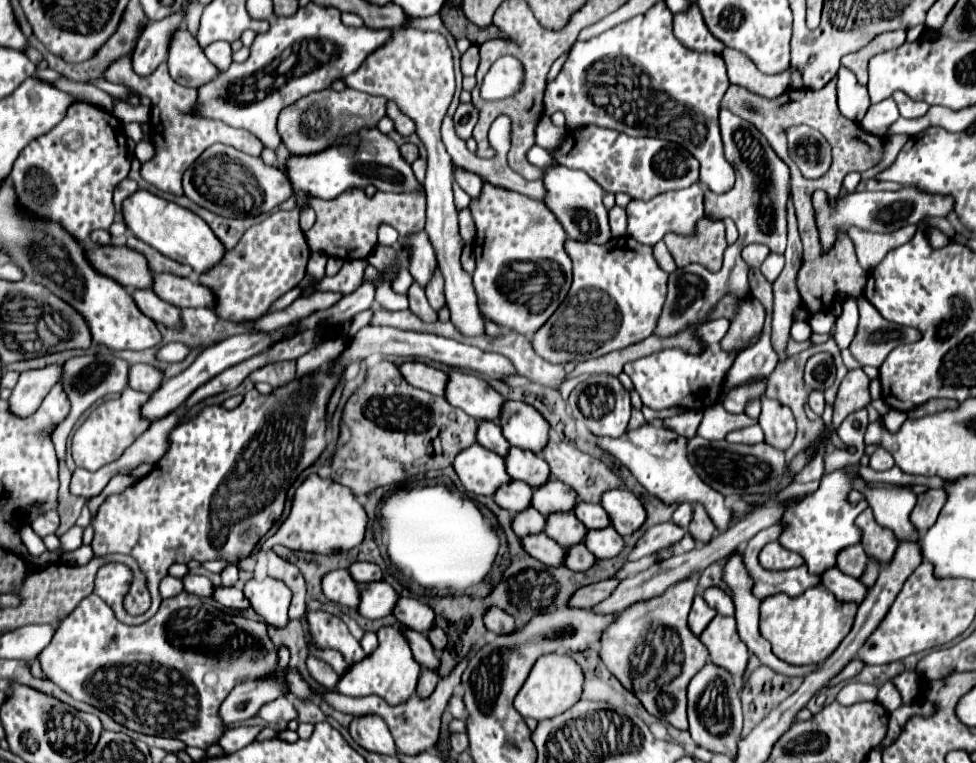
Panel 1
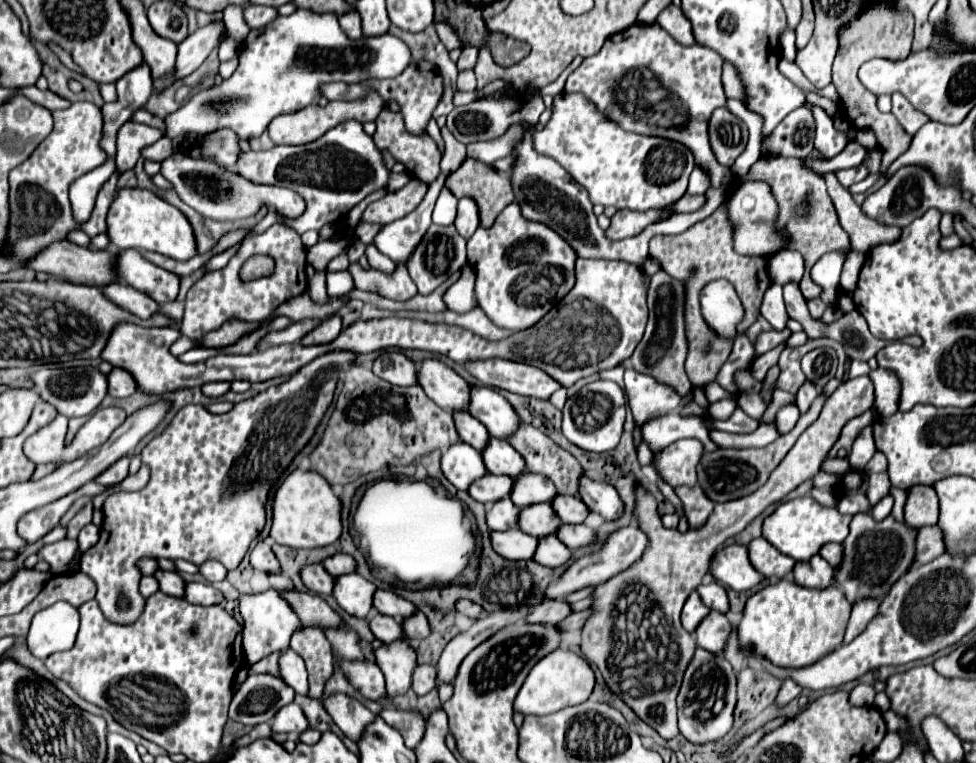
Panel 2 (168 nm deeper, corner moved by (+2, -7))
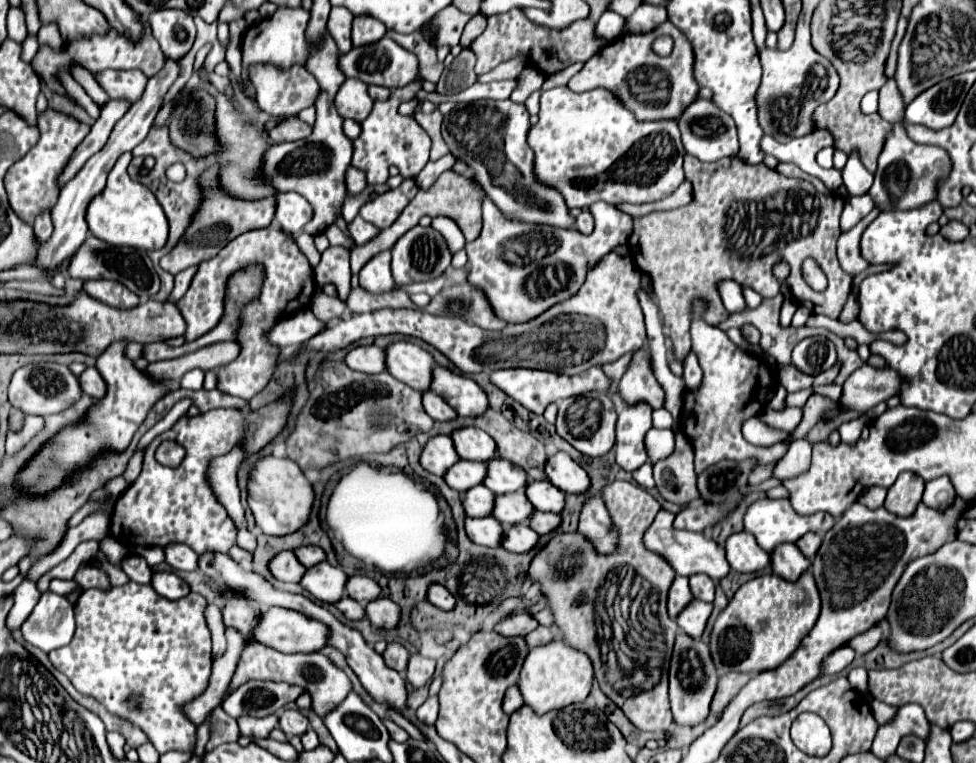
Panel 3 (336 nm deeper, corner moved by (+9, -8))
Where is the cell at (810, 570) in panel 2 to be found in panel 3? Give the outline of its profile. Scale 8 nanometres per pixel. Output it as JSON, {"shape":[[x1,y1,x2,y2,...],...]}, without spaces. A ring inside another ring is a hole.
{"shape":[[793,543,777,545,771,551,771,569,779,577,795,581,803,571,809,569,809,561,803,557,803,553,799,553,799,549,795,549]]}

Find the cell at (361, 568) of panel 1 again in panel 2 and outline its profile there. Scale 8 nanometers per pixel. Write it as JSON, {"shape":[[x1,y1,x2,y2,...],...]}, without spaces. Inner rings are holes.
{"shape":[[338,554,338,556,332,556,330,560,324,560,324,566,328,568,328,572,334,578,356,572,356,560,352,556,346,556,346,554]]}

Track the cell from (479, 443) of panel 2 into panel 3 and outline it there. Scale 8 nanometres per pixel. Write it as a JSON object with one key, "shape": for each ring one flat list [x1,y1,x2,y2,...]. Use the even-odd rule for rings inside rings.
{"shape":[[431,391,423,393,423,407,429,413,429,417,433,417,435,421,449,421,449,419,455,419,457,417,457,413,443,399,439,399]]}

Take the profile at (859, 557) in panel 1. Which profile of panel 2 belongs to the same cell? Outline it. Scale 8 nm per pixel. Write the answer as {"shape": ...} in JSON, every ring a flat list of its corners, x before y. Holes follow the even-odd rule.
{"shape":[[826,544,826,548,822,548,820,556,832,566,832,568,840,568,842,560,844,560,844,548,842,544]]}

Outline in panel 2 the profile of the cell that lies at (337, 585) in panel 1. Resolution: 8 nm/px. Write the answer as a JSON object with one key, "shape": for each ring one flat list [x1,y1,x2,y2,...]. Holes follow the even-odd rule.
{"shape":[[312,564,302,568,302,580,310,592,318,596,332,596,334,576,330,576,322,564]]}

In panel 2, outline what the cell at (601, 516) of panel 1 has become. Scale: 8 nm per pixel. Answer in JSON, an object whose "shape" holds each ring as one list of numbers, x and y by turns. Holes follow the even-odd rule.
{"shape":[[556,496,552,508,556,510,558,518,564,524,582,524,586,520,586,516,590,514,588,506,580,500,580,498,572,498,572,496]]}

